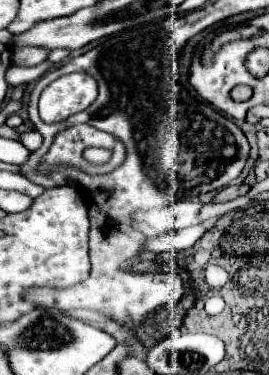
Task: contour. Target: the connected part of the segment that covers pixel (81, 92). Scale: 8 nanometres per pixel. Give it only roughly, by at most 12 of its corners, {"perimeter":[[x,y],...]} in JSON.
{"perimeter":[[69,73],[43,89],[39,115],[63,121],[87,109],[97,81]]}

